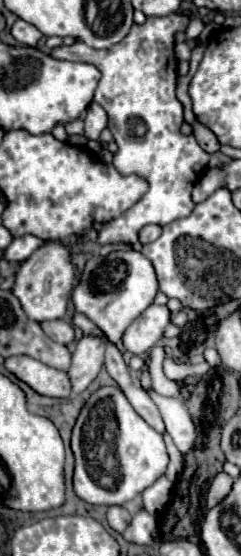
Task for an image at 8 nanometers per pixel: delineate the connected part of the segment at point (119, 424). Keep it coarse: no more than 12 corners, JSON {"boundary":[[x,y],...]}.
{"boundary":[[118,387],[72,431],[74,491],[124,505],[166,473],[168,451]]}

